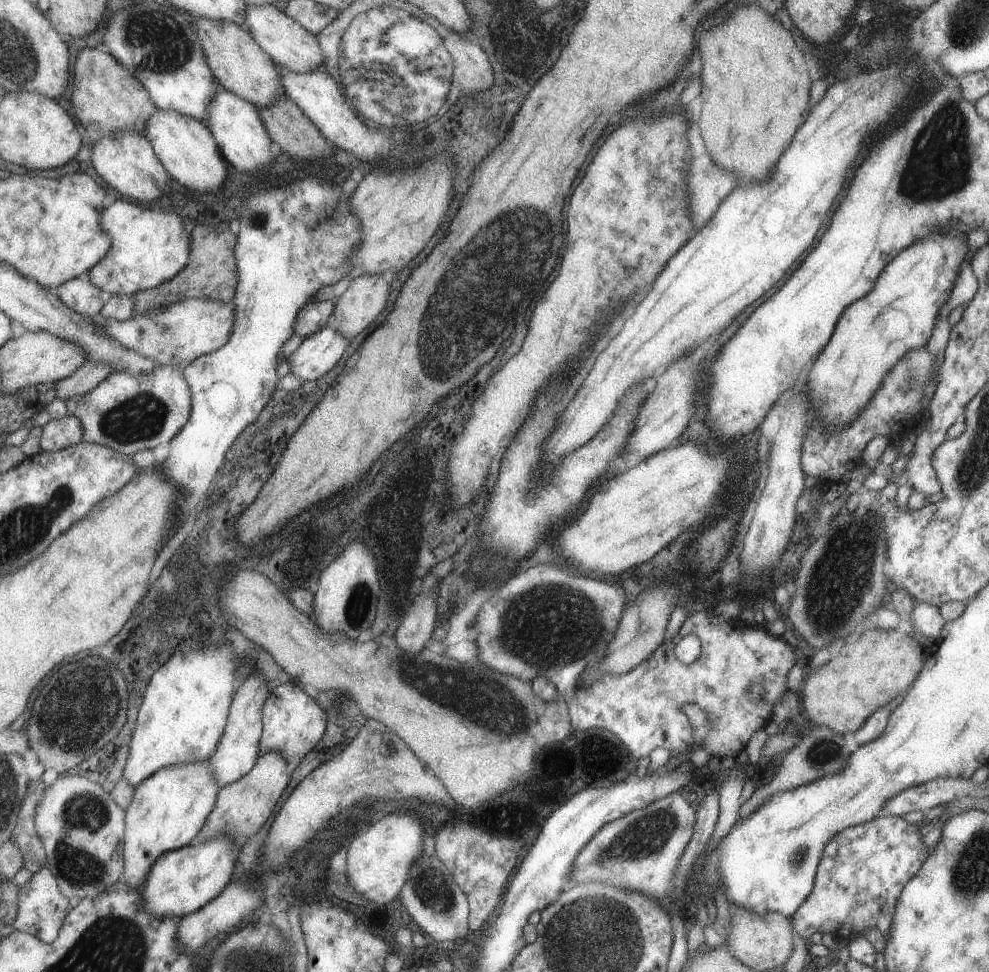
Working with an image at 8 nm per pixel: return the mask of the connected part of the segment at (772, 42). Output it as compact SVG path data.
M749 4L749 6L743 6L743 8L735 8L727 20L723 20L721 24L712 26L711 30L707 30L707 32L703 32L699 36L699 58L701 62L700 98L702 100L702 109L697 122L706 152L710 154L710 157L716 165L734 172L738 176L739 185L749 181L766 179L768 174L772 173L775 161L779 158L783 149L791 142L792 134L799 128L799 125L807 116L807 112L809 112L811 82L807 75L807 68L805 68L805 62L803 62L801 50L795 48L795 42L793 42L793 36L791 36L789 30L785 30L777 20L773 20L757 4Z

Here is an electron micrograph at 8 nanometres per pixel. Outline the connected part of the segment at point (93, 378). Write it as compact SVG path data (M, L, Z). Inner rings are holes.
M85 360L70 375L54 382L54 398L65 401L70 396L85 394L111 371L108 365Z

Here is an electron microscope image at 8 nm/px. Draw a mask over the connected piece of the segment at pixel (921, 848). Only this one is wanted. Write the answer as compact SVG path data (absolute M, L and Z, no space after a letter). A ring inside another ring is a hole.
M878 815L867 822L840 830L822 848L811 892L789 918L794 932L803 940L807 940L813 932L829 933L835 940L850 940L863 936L861 932L865 928L876 928L886 941L900 890L919 870L930 852L931 849L922 843L918 828L895 815Z

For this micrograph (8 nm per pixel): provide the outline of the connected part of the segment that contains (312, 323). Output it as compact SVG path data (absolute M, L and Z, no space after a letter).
M314 298L309 299L295 315L292 335L298 336L301 339L315 334L322 328L327 326L327 320L332 314L333 298L329 301L317 301Z

